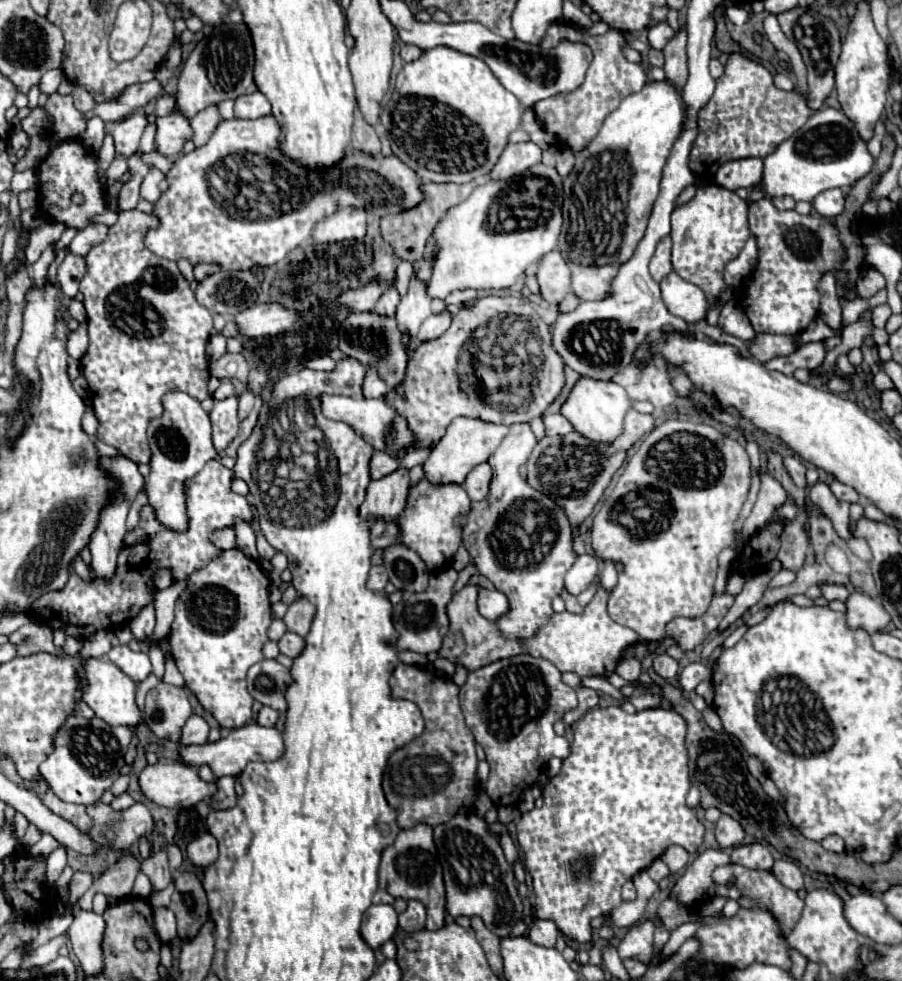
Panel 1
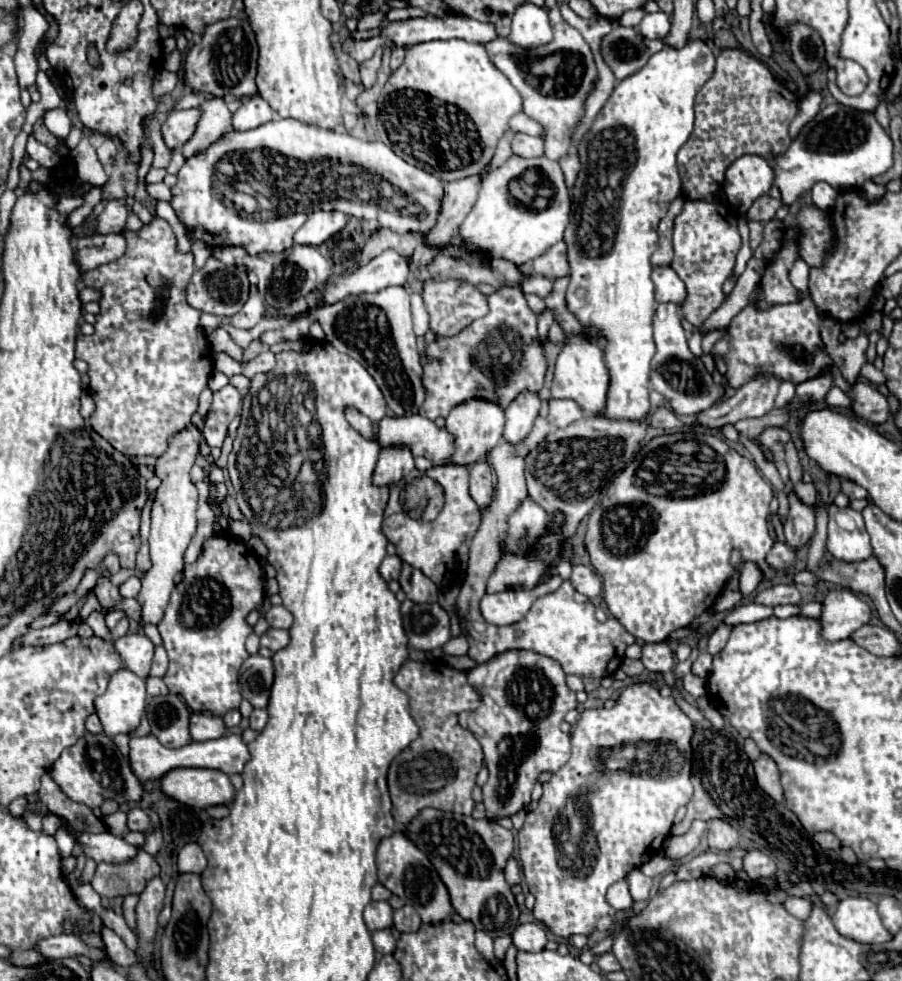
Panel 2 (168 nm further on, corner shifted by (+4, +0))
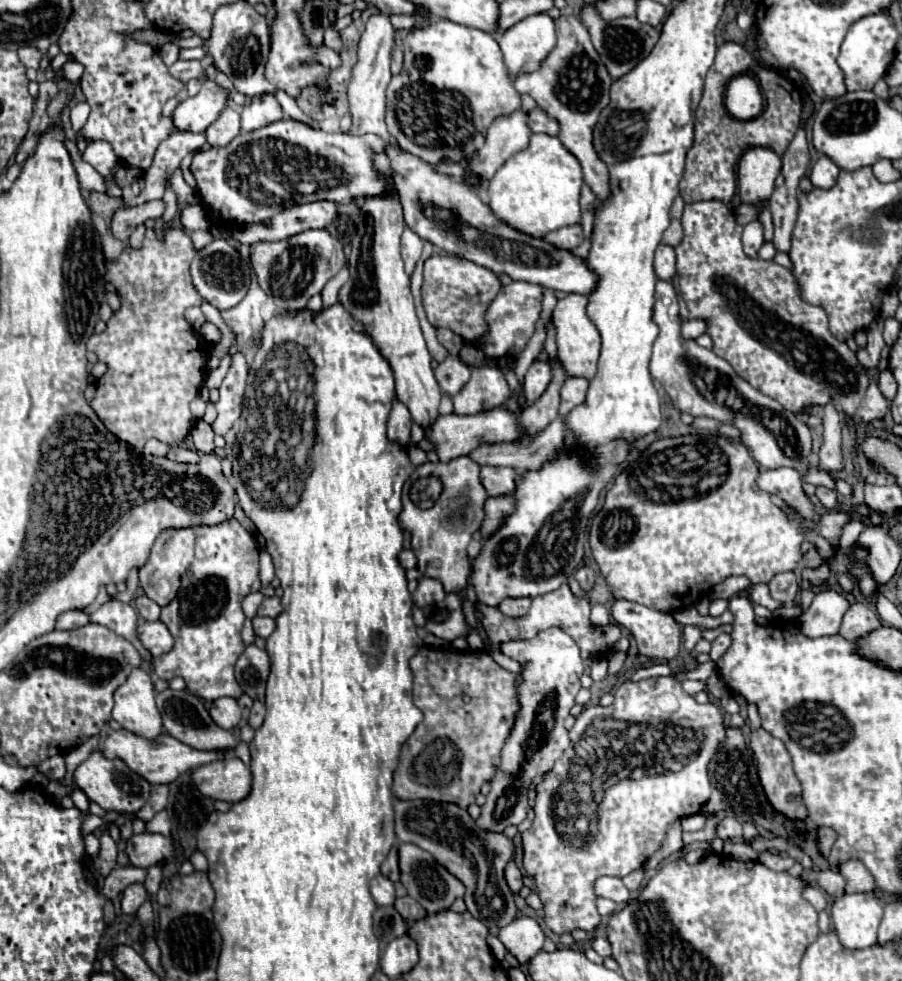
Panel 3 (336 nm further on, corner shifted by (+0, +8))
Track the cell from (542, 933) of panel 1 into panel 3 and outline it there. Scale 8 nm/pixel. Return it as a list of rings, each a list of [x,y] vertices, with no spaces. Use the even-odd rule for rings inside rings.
[[[520,917],[514,919],[508,927],[502,927],[498,939],[504,943],[508,953],[512,953],[520,965],[524,965],[542,949],[546,937],[534,919]]]

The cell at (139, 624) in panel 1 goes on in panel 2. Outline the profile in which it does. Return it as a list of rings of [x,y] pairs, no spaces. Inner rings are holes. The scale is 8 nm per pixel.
[[[188,425],[172,439],[168,439],[168,449],[158,457],[154,465],[156,477],[160,477],[160,487],[156,491],[156,499],[152,505],[152,527],[150,527],[150,557],[152,567],[146,571],[142,579],[142,591],[138,593],[138,603],[142,605],[140,625],[158,625],[164,617],[164,609],[168,605],[170,591],[174,589],[174,577],[184,567],[184,551],[190,545],[196,533],[196,501],[198,491],[190,479],[190,469],[196,465],[200,457],[200,443],[204,441],[200,429],[196,425]]]

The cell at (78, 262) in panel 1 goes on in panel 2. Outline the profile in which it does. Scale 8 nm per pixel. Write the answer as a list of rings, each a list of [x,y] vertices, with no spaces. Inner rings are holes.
[[[120,233],[78,237],[72,241],[72,249],[76,255],[76,267],[80,267],[80,273],[86,273],[124,255],[126,241]]]

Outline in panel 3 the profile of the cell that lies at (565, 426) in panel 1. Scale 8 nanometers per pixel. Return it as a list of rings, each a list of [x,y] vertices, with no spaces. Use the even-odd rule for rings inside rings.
[[[568,377],[560,389],[560,417],[566,417],[566,413],[570,409],[574,409],[576,405],[584,403],[586,399],[586,391],[588,391],[588,379],[580,379],[580,377]]]

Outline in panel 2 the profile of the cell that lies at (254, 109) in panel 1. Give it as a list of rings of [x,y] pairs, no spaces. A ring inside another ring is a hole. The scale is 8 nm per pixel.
[[[254,95],[246,103],[242,103],[240,109],[234,113],[232,125],[236,131],[246,131],[246,129],[254,129],[266,121],[272,121],[274,117],[276,115],[270,109],[270,105],[260,95]]]

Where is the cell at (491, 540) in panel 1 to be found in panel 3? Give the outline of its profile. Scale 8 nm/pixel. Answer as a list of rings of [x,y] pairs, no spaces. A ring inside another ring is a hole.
[[[534,361],[526,373],[524,379],[524,393],[526,393],[526,407],[532,405],[548,387],[552,379],[552,369],[550,369],[550,361]]]

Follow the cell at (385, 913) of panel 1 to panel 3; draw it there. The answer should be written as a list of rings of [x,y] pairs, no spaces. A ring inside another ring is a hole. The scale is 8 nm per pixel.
[[[376,875],[370,883],[370,891],[372,891],[372,897],[378,905],[392,905],[394,903],[394,883],[384,877],[384,875]]]

